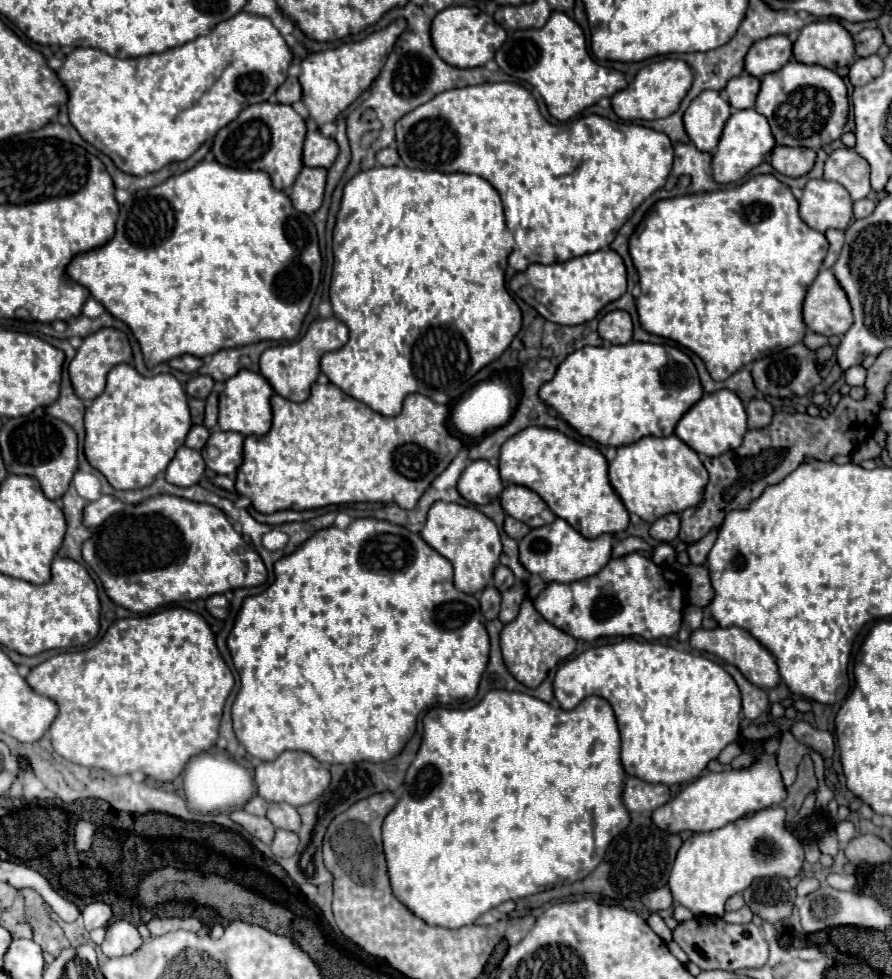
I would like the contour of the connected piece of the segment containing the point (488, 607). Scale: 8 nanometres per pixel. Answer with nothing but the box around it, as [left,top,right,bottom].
[480,586,500,620]

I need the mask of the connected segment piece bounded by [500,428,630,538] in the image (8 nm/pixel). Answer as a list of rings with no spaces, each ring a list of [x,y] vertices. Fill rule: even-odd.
[[[524,428],[522,432],[514,434],[506,444],[500,448],[500,476],[506,484],[522,484],[540,494],[540,498],[550,506],[550,510],[564,518],[572,528],[576,528],[586,538],[596,538],[600,534],[616,534],[626,530],[630,518],[628,512],[614,492],[608,480],[608,462],[596,446],[582,444],[554,428]]]

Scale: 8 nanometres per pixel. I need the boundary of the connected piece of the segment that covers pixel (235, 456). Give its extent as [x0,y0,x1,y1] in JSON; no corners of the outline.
[202,430,244,476]

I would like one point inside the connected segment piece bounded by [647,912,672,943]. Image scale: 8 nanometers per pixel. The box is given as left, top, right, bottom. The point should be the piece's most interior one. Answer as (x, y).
(656, 922)

